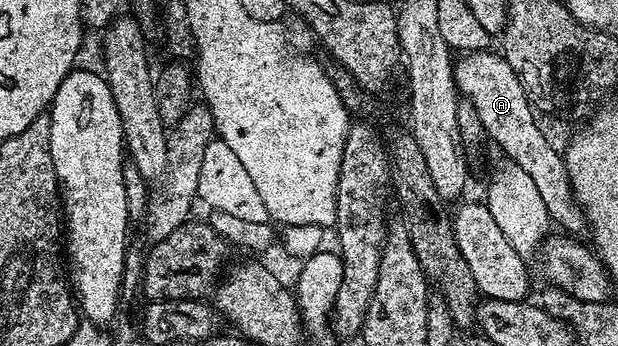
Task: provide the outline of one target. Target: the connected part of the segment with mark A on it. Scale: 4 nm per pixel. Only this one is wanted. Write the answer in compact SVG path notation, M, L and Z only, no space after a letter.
M492 50L463 53L453 63L453 78L457 91L474 103L485 135L494 140L504 152L505 159L512 160L531 177L541 199L546 205L551 221L568 234L585 231L584 211L572 194L572 183L565 168L563 155L555 150L547 136L540 130L535 111L522 90L517 75L501 53Z

